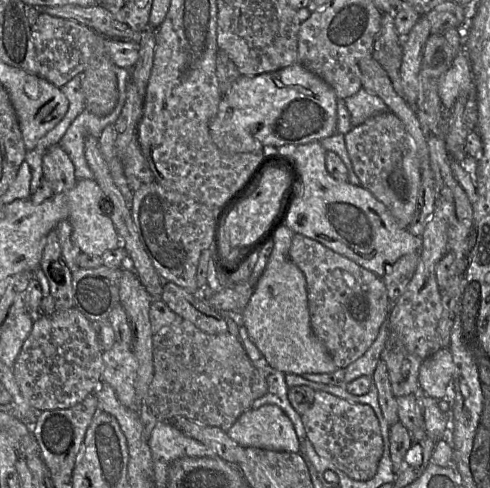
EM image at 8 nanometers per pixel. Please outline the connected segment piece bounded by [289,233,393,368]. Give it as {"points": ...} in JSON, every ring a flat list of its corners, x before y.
{"points":[[295,233,290,260,304,273,311,328,325,344,335,365,346,368,361,357,376,339,393,304,380,277,317,240]]}

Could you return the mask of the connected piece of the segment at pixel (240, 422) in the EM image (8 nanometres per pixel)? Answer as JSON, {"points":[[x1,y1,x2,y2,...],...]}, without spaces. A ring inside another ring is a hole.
{"points":[[263,405,244,412,227,431,243,447,299,452,299,440,289,417,276,405]]}

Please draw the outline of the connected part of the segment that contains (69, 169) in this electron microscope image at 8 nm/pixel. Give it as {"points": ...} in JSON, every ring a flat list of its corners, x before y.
{"points":[[58,144,44,152,42,170,43,179,50,183,54,195,71,190,77,182,73,163]]}

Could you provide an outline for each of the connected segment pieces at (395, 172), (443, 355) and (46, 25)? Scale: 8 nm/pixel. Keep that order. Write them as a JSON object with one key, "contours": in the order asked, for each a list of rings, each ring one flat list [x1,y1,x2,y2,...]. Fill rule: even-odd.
{"contours":[[[391,111,377,114,352,128,344,140,361,186,387,207,400,227,407,228,417,205,421,175,414,142,400,119]],[[441,348,422,361,418,383,424,393,437,400,448,399,453,405,454,363,448,348]],[[40,12,30,31,38,62,38,75,57,88,84,72,98,39,98,33,94,30,74,20,51,16,45,12]]]}

